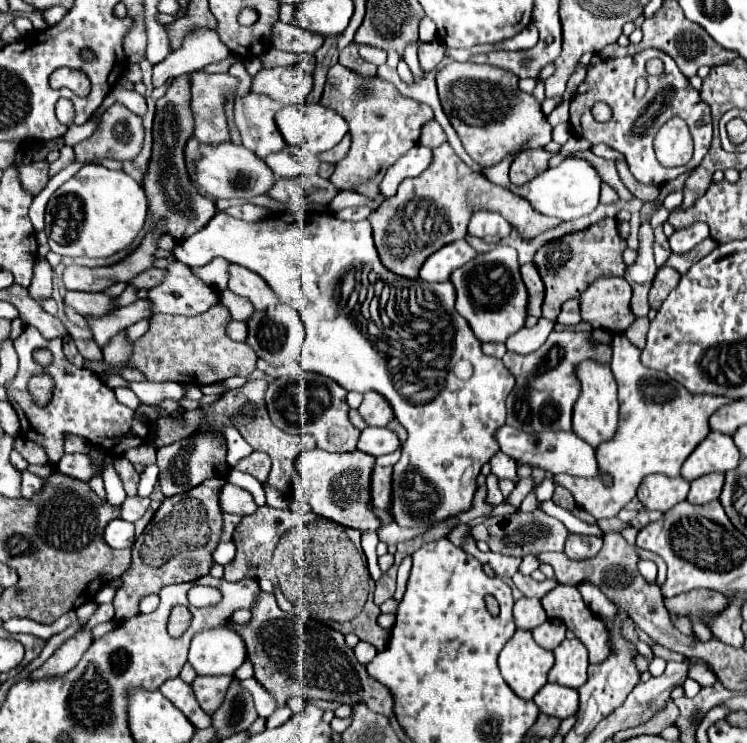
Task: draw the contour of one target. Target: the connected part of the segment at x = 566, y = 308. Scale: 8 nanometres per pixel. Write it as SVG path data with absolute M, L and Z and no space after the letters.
M570 299L562 305L562 311L558 315L558 323L562 325L578 325L580 319L580 301L578 299Z

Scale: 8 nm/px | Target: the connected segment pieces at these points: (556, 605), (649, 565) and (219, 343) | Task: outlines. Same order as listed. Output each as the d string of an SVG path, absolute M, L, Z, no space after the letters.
M558 585L544 599L542 607L550 619L560 619L586 645L590 663L602 663L610 653L610 637L602 619L590 611L576 587Z
M638 561L638 571L648 583L656 581L656 565L652 561Z
M212 305L206 313L194 317L178 317L156 313L150 317L150 327L142 339L134 341L132 365L140 369L148 381L178 381L210 385L228 377L250 377L256 369L258 355L250 345L236 343L226 335L226 325L232 321L228 307Z

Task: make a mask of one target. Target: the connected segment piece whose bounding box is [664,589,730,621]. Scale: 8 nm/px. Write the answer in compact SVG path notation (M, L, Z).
M692 589L690 593L680 593L678 597L670 597L664 601L666 609L670 613L682 613L688 615L692 621L700 617L700 613L708 611L722 611L728 605L730 599L722 593L714 593L710 589Z

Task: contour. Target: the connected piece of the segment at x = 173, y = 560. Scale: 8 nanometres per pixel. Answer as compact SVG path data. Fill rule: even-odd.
M208 479L188 493L162 501L152 521L146 525L144 533L132 547L132 565L120 577L122 587L114 597L116 621L124 621L140 613L139 602L144 595L160 593L160 589L170 583L196 581L198 577L208 575L212 565L212 551L216 549L222 533L222 509L218 507L218 491L224 483L224 479Z

